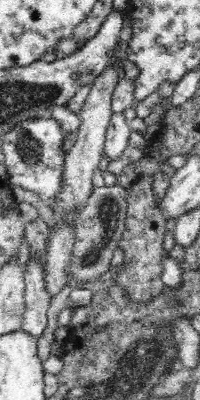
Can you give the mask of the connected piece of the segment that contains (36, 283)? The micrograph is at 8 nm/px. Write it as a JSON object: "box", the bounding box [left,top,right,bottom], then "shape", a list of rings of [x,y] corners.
{"box":[21,252,50,337],"shape":[[[30,252],[25,271],[25,312],[21,327],[40,337],[47,329],[46,311],[50,305],[50,296],[44,288],[43,262],[39,259],[38,252]]]}

